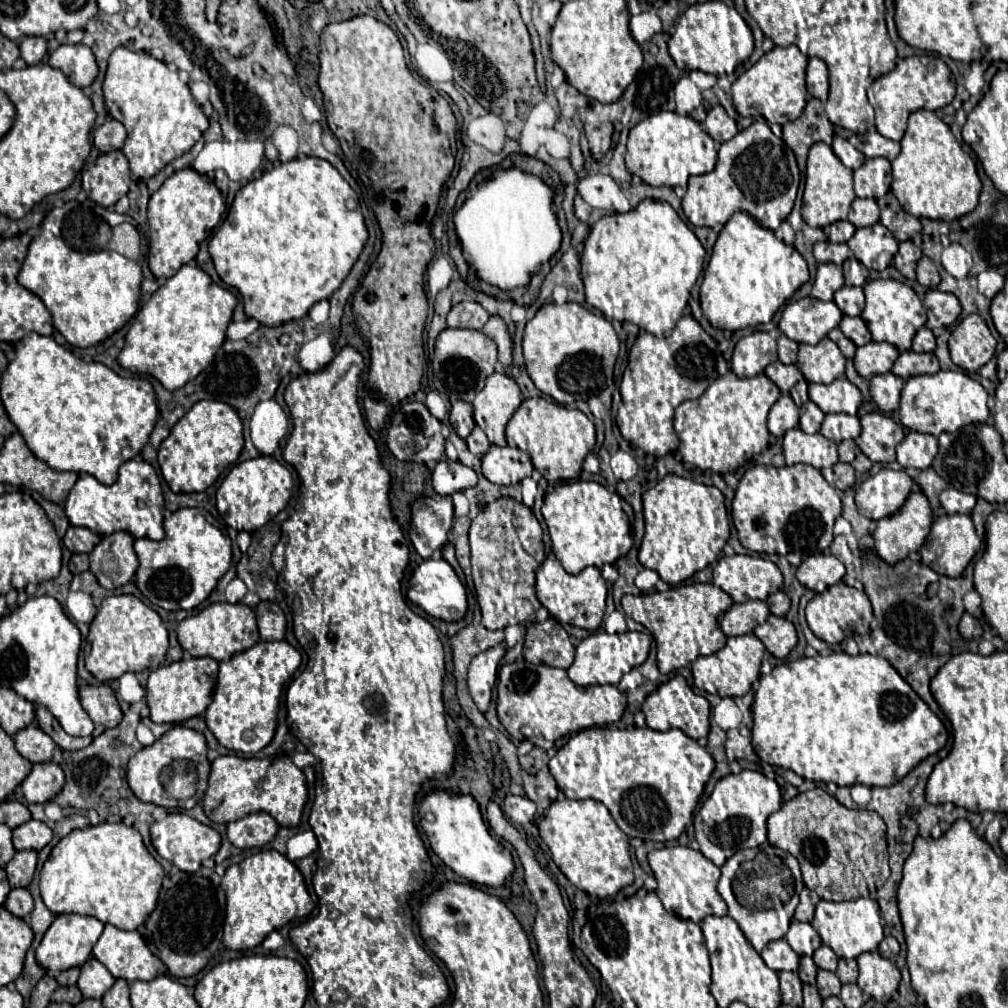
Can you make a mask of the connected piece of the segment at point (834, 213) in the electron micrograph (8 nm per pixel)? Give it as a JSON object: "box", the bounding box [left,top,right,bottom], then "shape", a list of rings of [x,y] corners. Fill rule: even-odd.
{"box":[802,141,856,227],"shape":[[[824,141],[812,145],[808,153],[808,167],[806,167],[806,187],[804,187],[804,201],[802,201],[802,219],[810,227],[828,227],[832,221],[840,221],[848,217],[848,209],[856,199],[852,189],[852,171],[844,167],[844,163],[834,155],[832,147]]]}

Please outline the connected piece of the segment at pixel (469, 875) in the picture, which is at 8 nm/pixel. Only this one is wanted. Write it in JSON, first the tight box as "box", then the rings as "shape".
{"box":[420,791,514,887],"shape":[[[444,791],[430,793],[420,805],[420,825],[428,835],[432,851],[450,867],[456,875],[468,879],[476,885],[502,887],[514,873],[512,853],[490,835],[484,819],[480,815],[478,803],[472,795],[448,795]]]}

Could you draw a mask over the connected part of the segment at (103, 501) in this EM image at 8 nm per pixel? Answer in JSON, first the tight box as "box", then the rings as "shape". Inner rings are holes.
{"box":[66,459,164,541],"shape":[[[130,459],[120,467],[120,477],[114,485],[102,485],[92,475],[80,475],[76,485],[72,487],[66,503],[66,515],[72,525],[88,527],[98,535],[112,535],[116,531],[128,531],[134,537],[148,537],[160,541],[164,537],[162,527],[162,511],[164,497],[158,473],[146,461]]]}

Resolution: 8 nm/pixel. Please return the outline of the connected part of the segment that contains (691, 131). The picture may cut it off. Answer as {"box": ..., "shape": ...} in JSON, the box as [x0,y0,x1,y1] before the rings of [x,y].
{"box":[626,111,718,187],"shape":[[[660,111],[630,129],[626,167],[652,187],[686,187],[688,177],[710,173],[716,165],[718,151],[712,137],[692,117],[672,111]]]}

